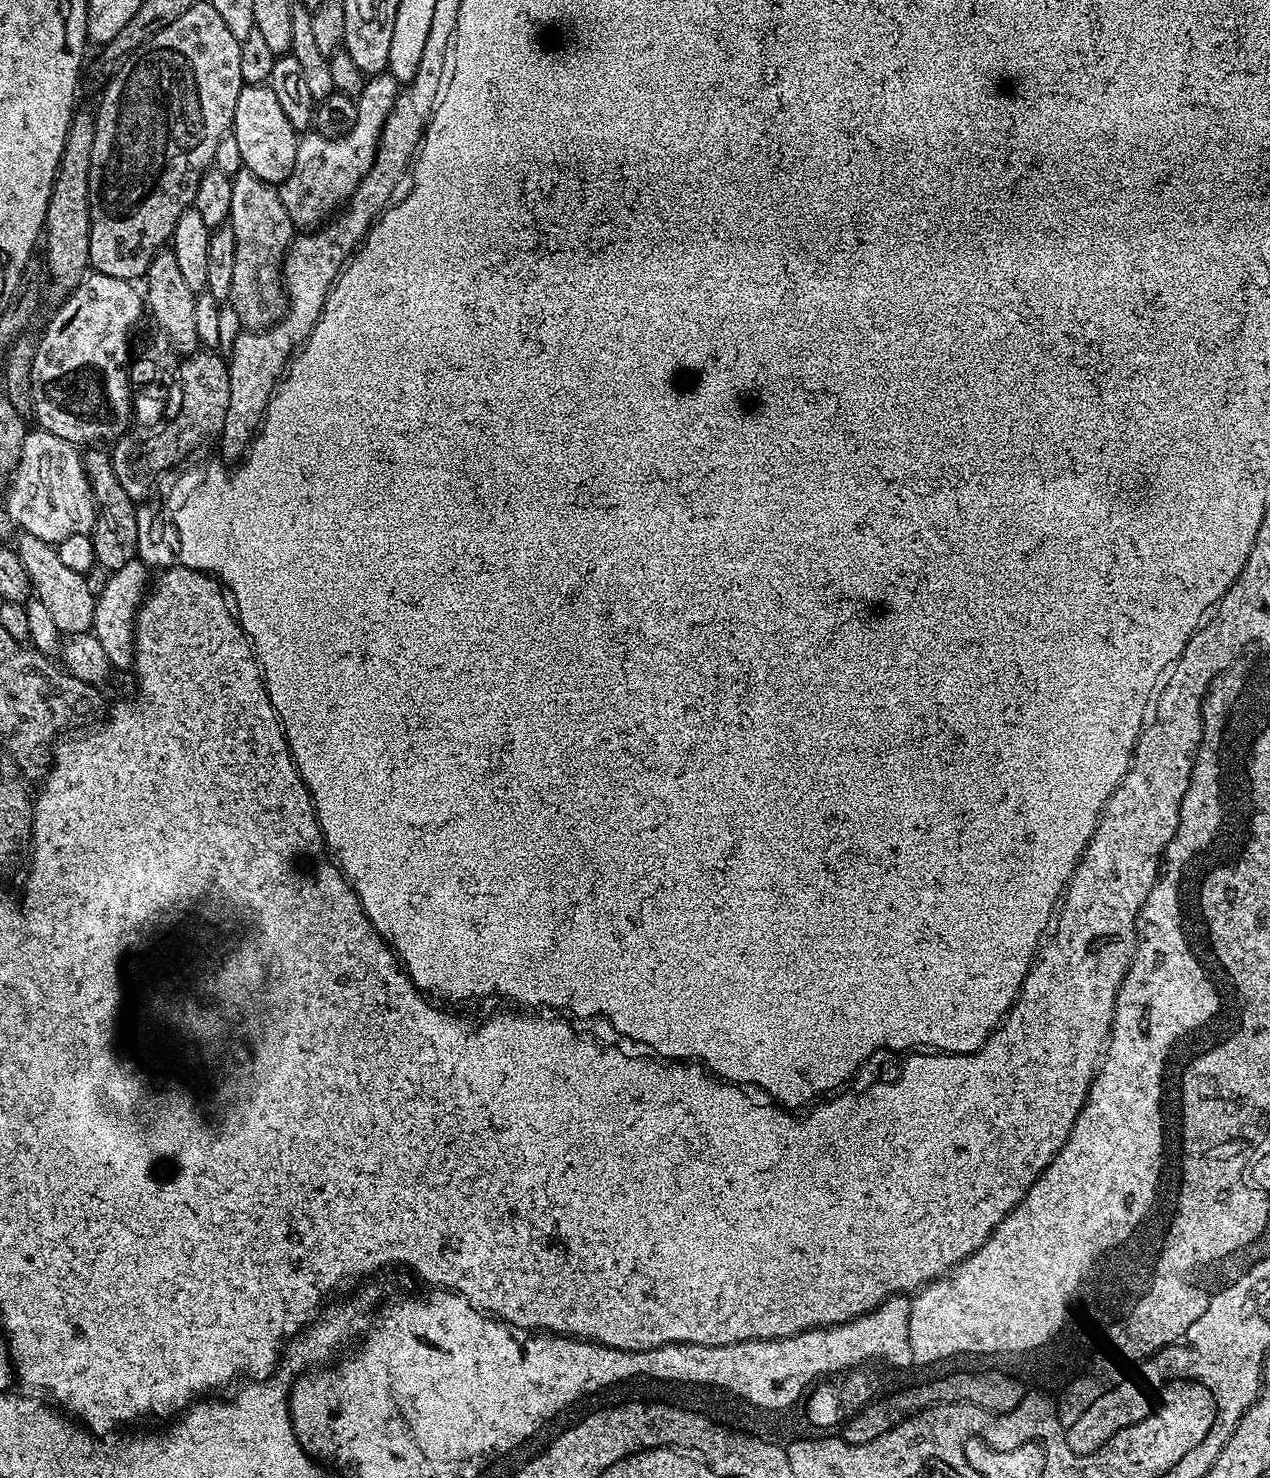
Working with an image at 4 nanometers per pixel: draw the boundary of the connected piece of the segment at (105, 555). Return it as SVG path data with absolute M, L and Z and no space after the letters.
M102 448L87 449L82 456L84 471L92 487L93 503L97 506L95 525L91 530L92 545L97 565L108 572L126 566L135 559L137 548L136 504L118 482L113 472L111 455Z

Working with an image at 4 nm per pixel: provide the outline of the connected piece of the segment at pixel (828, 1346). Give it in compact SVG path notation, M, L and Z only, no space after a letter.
M907 1295L892 1296L884 1300L872 1312L847 1320L845 1324L833 1324L831 1328L814 1328L811 1332L800 1332L790 1336L790 1366L800 1366L800 1380L805 1380L809 1385L821 1378L831 1377L833 1374L845 1373L851 1369L868 1366L871 1360L881 1360L884 1364L897 1364L897 1369L909 1367L912 1360L910 1350L910 1306L911 1299Z

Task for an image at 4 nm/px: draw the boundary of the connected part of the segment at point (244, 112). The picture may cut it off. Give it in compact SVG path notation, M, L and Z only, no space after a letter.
M250 84L241 88L238 102L234 106L230 132L238 140L243 167L260 180L279 186L290 174L290 170L294 170L298 130L290 122L290 118L286 118L286 110L282 110L271 87Z

